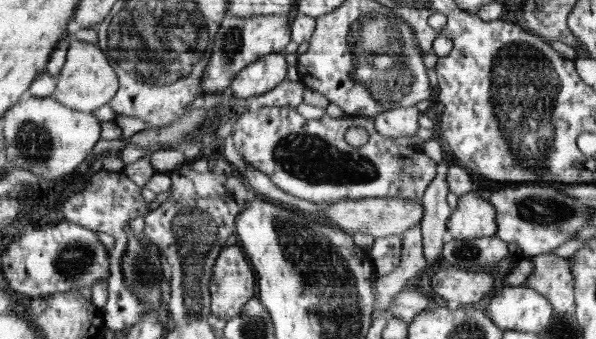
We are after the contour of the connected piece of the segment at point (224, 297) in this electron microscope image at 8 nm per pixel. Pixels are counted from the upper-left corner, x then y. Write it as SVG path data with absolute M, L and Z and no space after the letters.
M239 243L222 248L210 280L210 313L214 320L228 321L242 313L242 307L256 293L256 277Z

